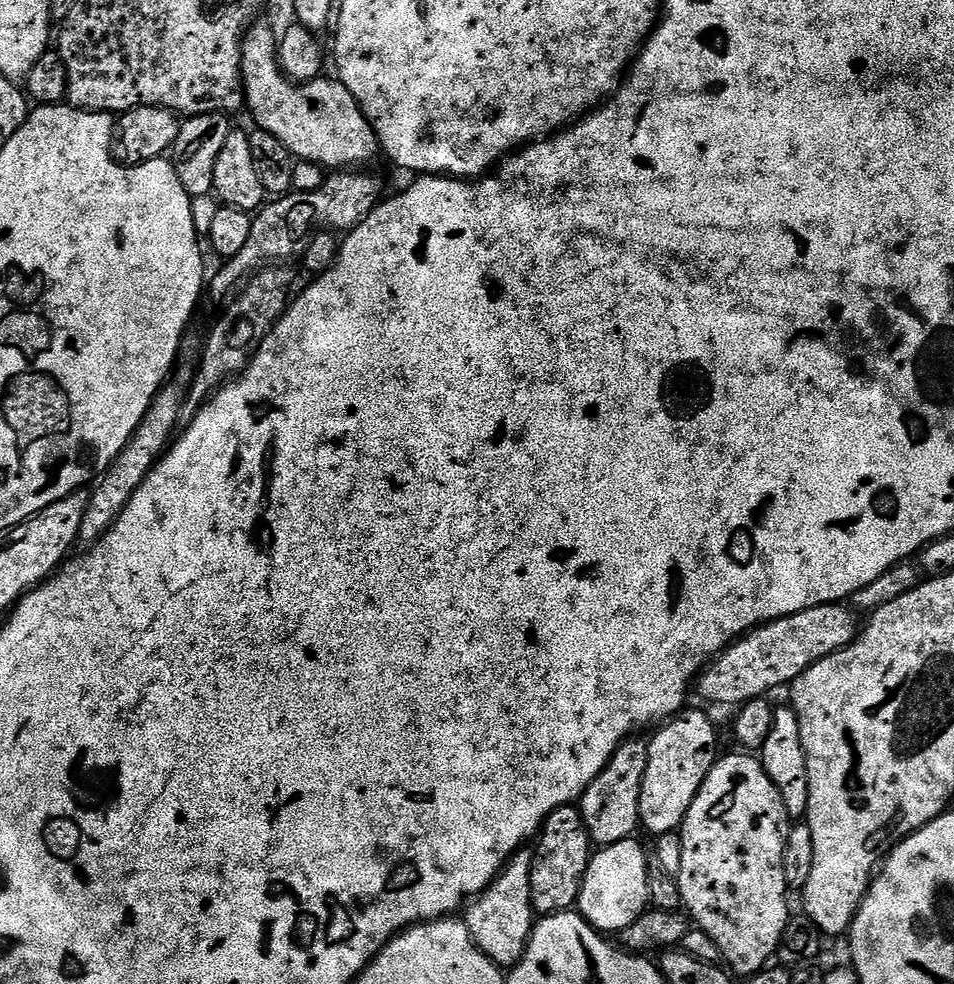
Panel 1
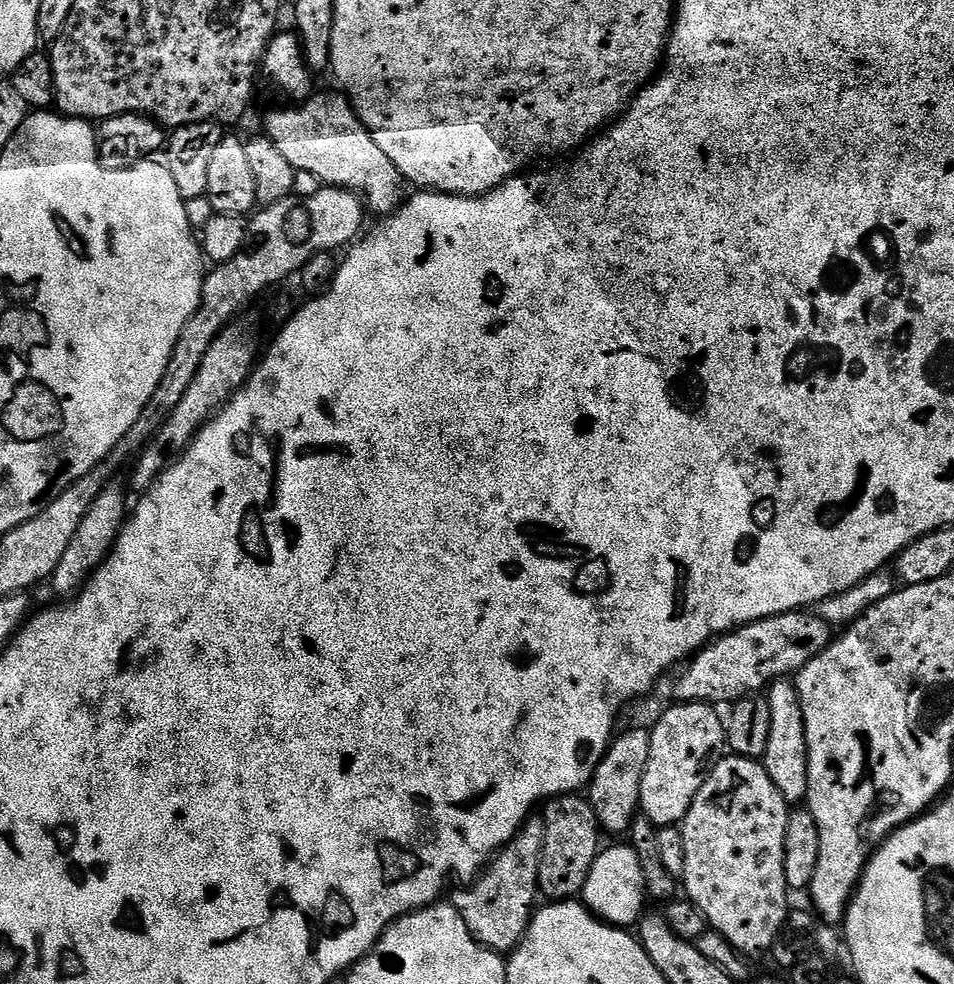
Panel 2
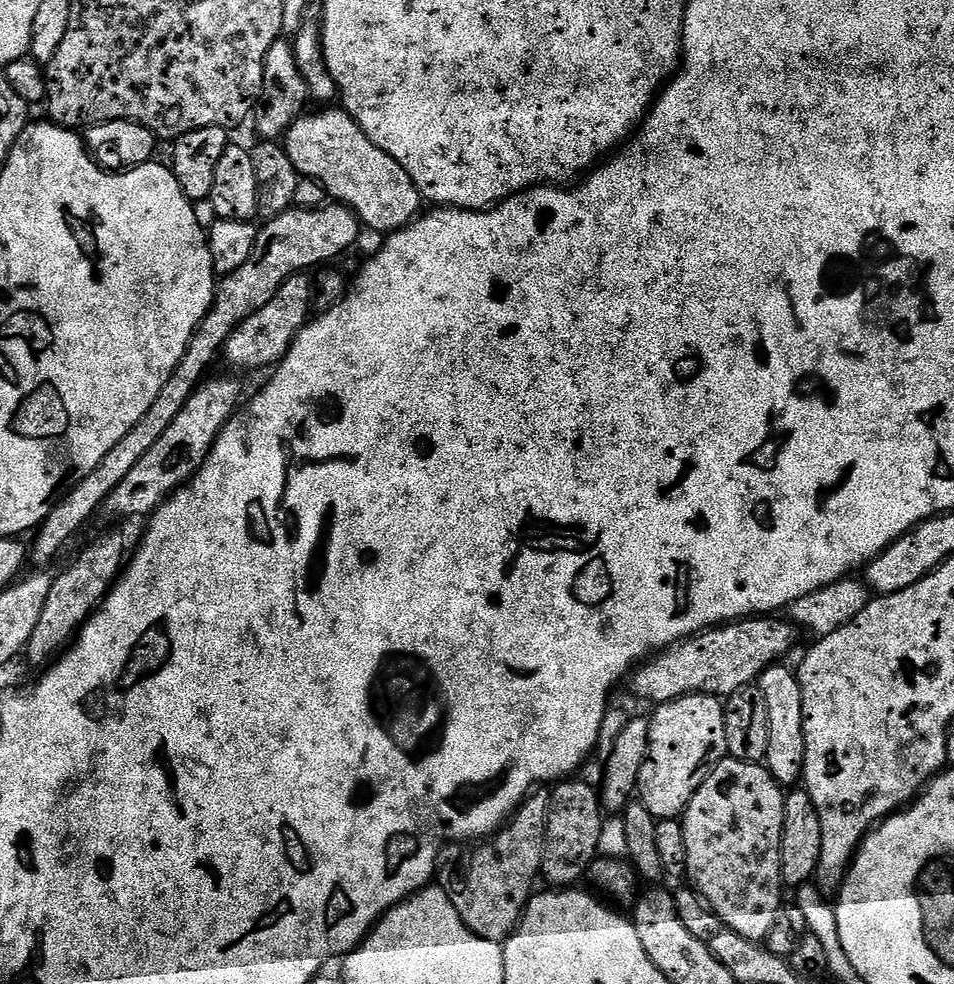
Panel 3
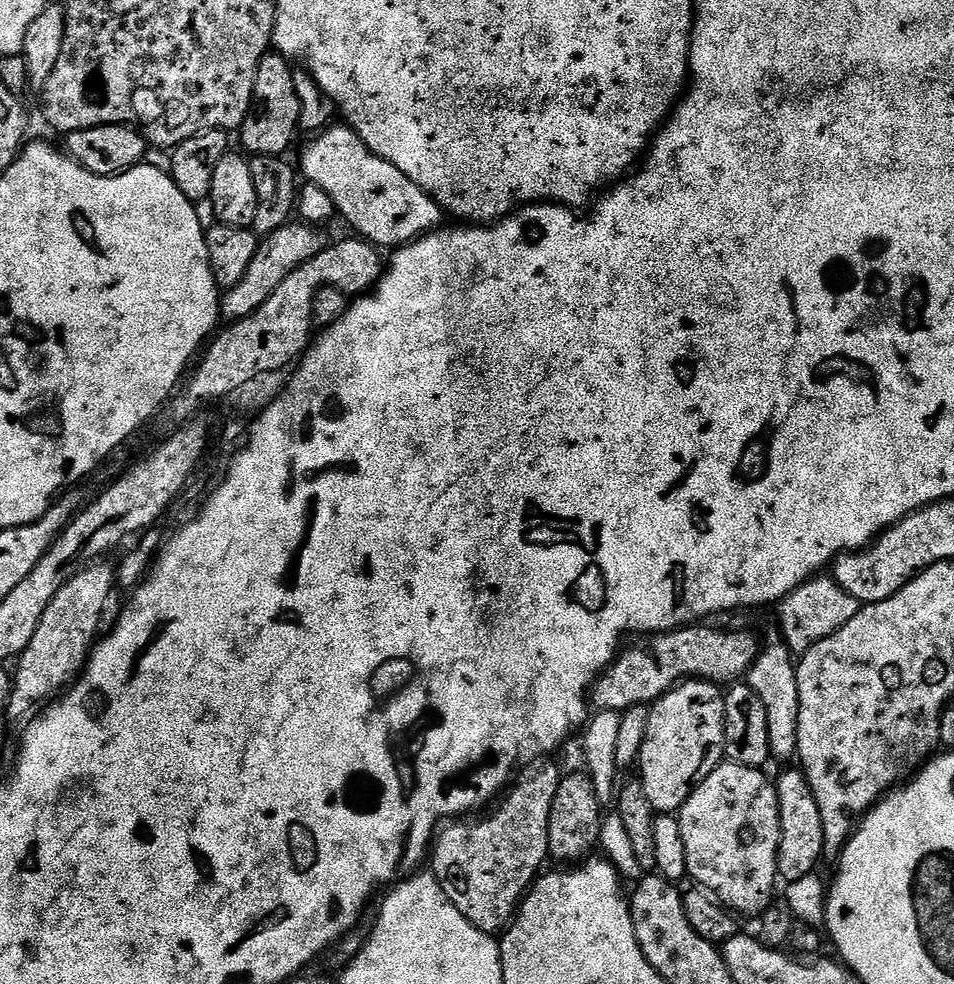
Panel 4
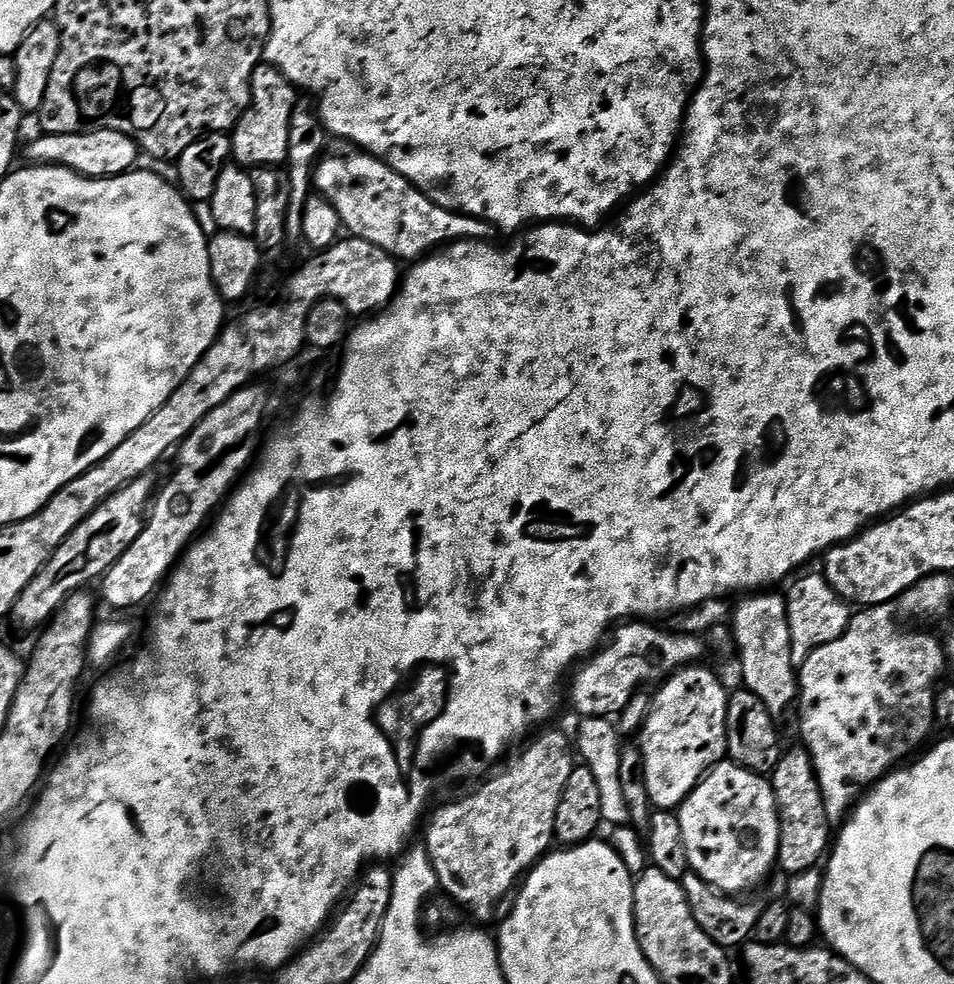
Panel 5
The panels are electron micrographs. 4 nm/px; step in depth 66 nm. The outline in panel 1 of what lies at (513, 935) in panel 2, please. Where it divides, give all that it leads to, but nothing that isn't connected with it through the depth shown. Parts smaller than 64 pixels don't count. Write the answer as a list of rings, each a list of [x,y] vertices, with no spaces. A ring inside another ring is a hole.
[[[521,850],[512,855],[504,869],[492,879],[492,884],[467,905],[462,919],[468,928],[470,938],[495,964],[515,966],[528,949],[528,939],[532,936],[534,913],[530,898],[530,870],[532,852]]]

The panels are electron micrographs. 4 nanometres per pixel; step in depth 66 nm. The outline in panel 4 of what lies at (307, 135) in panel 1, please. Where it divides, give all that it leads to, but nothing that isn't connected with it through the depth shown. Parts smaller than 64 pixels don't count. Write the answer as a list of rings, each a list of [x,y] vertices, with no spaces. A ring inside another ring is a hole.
[[[343,122],[333,123],[324,129],[323,132],[313,135],[312,140],[304,148],[300,156],[299,171],[304,171],[303,179],[314,186],[322,186],[326,194],[330,194],[330,202],[334,202],[339,219],[344,219],[353,228],[357,237],[363,238],[377,249],[395,250],[404,247],[412,240],[416,240],[425,232],[431,232],[441,227],[442,209],[429,198],[428,193],[422,191],[398,166],[383,160],[378,154],[374,154],[358,138],[358,134]]]

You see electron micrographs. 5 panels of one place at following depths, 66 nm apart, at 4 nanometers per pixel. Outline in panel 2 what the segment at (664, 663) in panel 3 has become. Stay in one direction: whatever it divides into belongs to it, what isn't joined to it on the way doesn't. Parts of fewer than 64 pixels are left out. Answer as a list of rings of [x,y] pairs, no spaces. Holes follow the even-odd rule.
[[[808,610],[783,612],[768,620],[743,624],[704,645],[679,669],[680,677],[672,688],[671,699],[681,704],[731,706],[744,696],[763,693],[777,678],[799,673],[814,657],[822,654],[833,639],[833,625]]]

